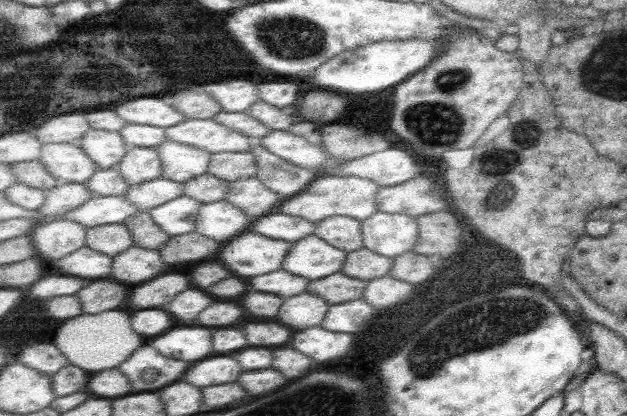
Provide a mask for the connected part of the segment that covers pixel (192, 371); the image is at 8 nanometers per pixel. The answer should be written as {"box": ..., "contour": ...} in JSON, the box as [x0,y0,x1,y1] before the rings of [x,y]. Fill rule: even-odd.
{"box":[184,357,242,387],"contour":[[[212,357],[194,363],[186,373],[184,381],[188,381],[194,387],[208,387],[208,385],[222,385],[232,383],[242,373],[240,365],[232,357]]]}

